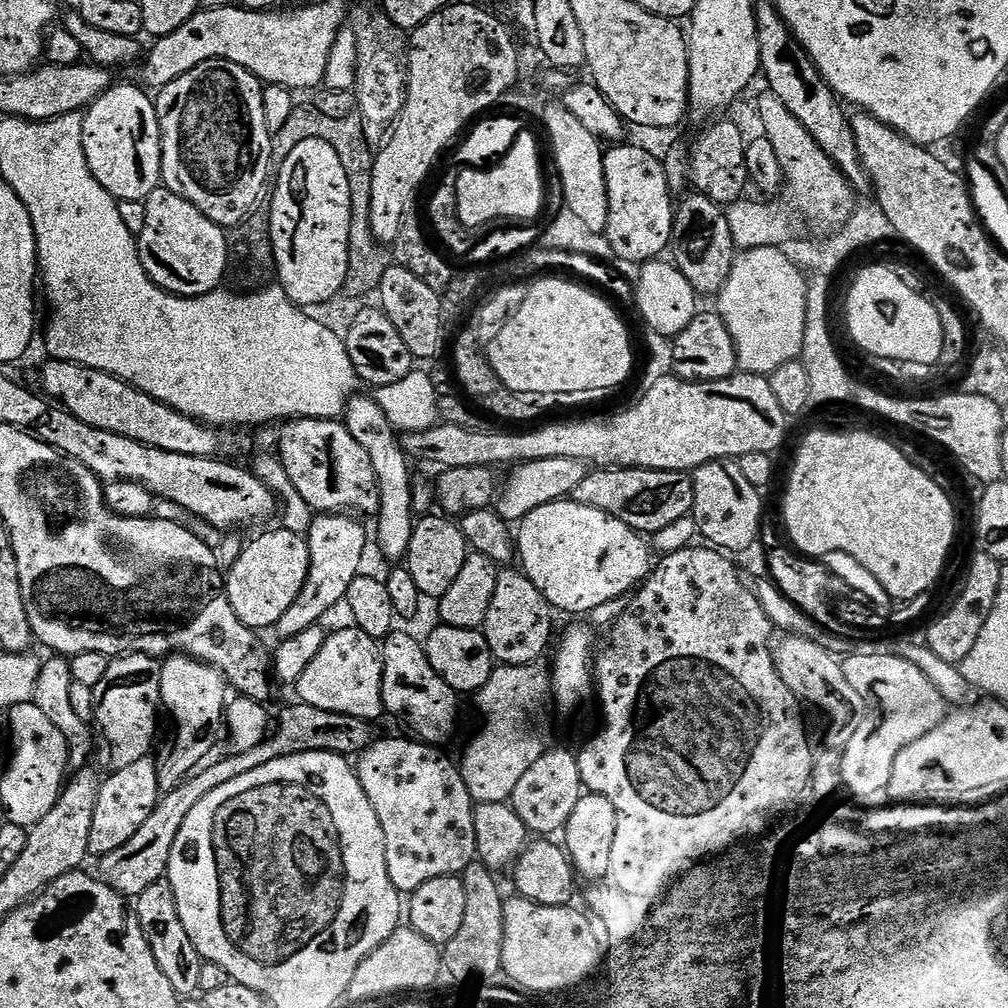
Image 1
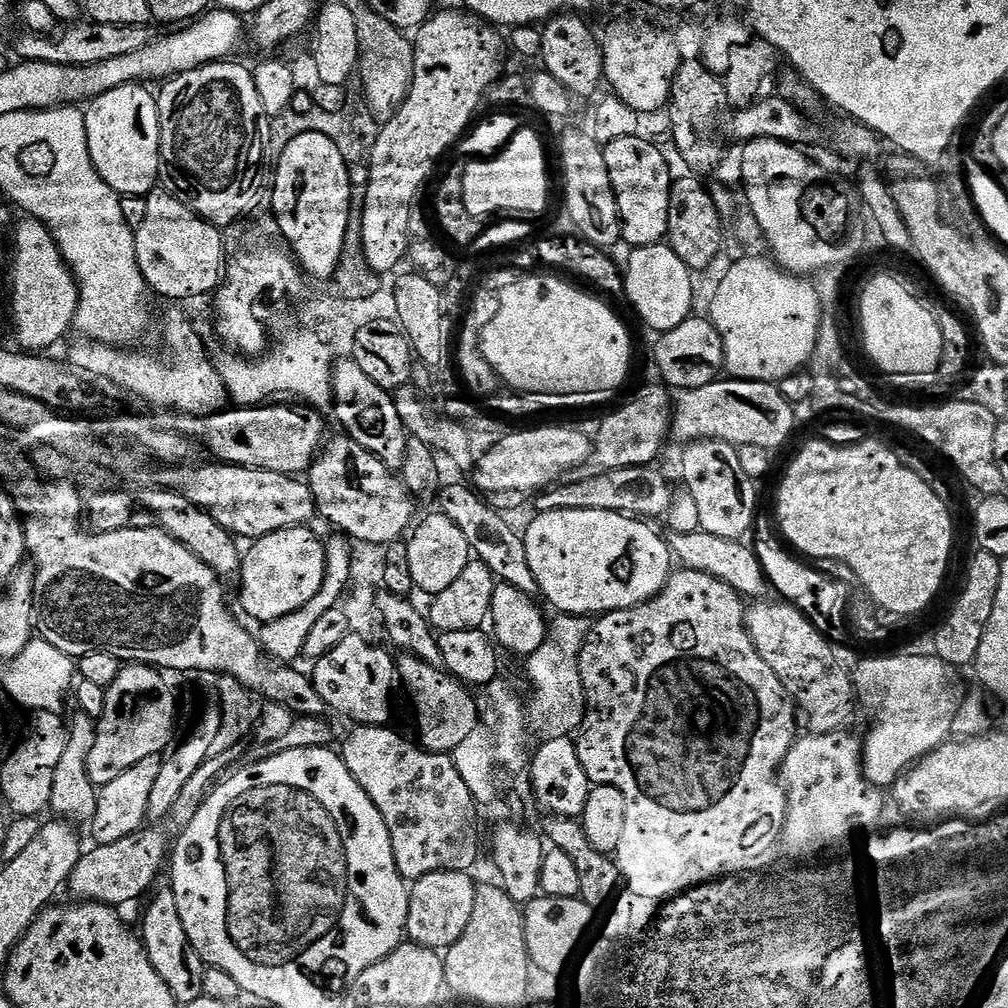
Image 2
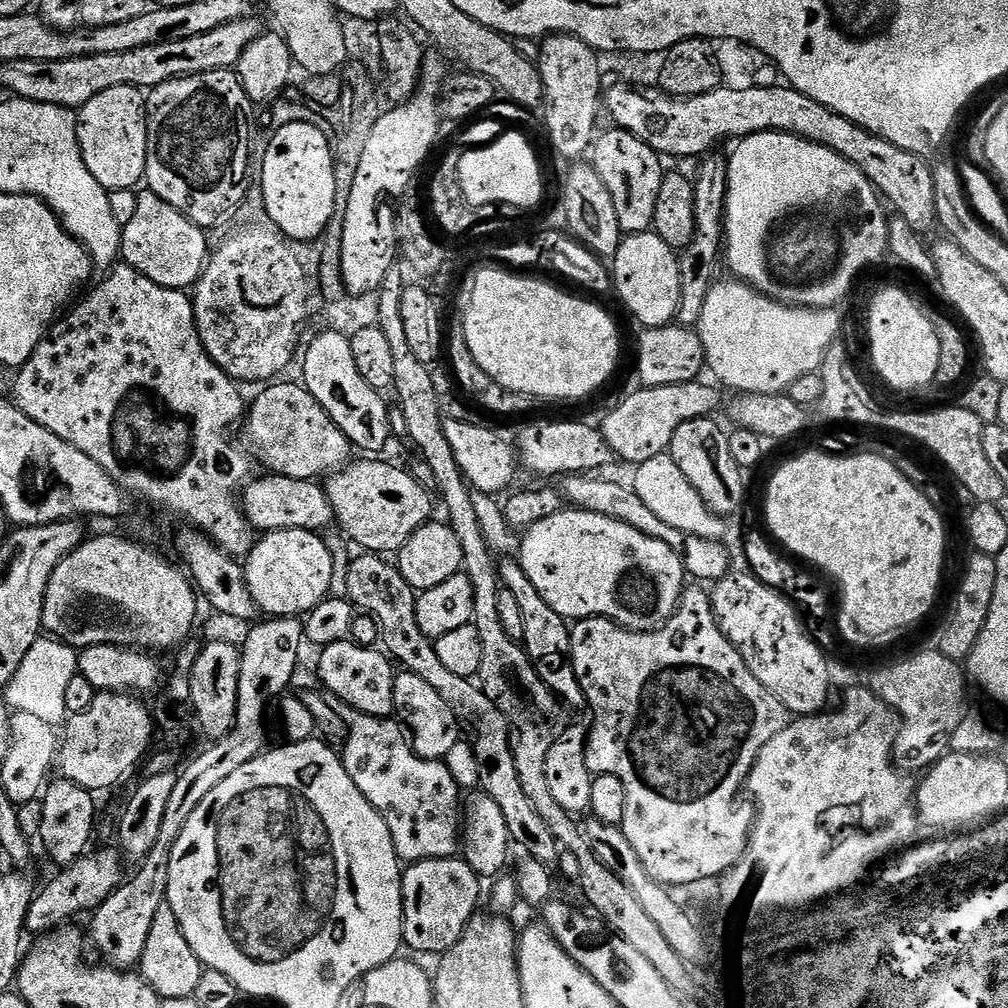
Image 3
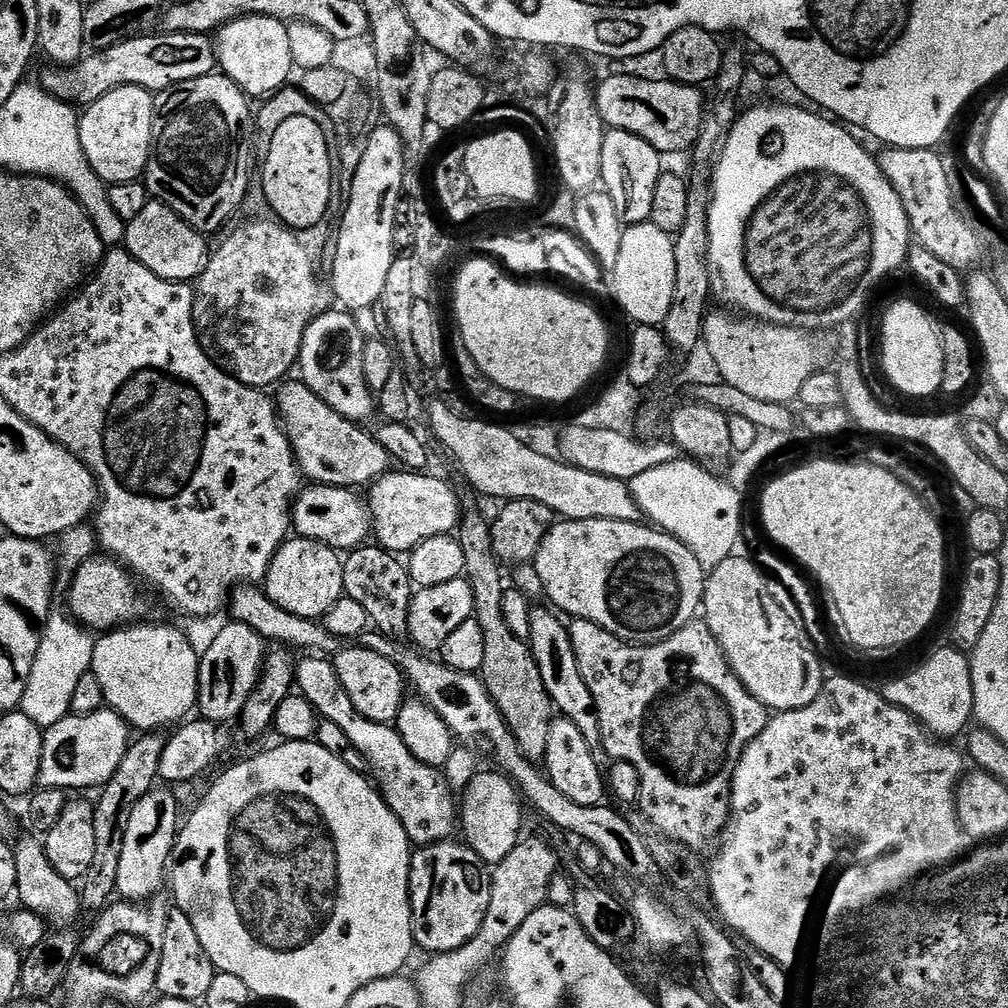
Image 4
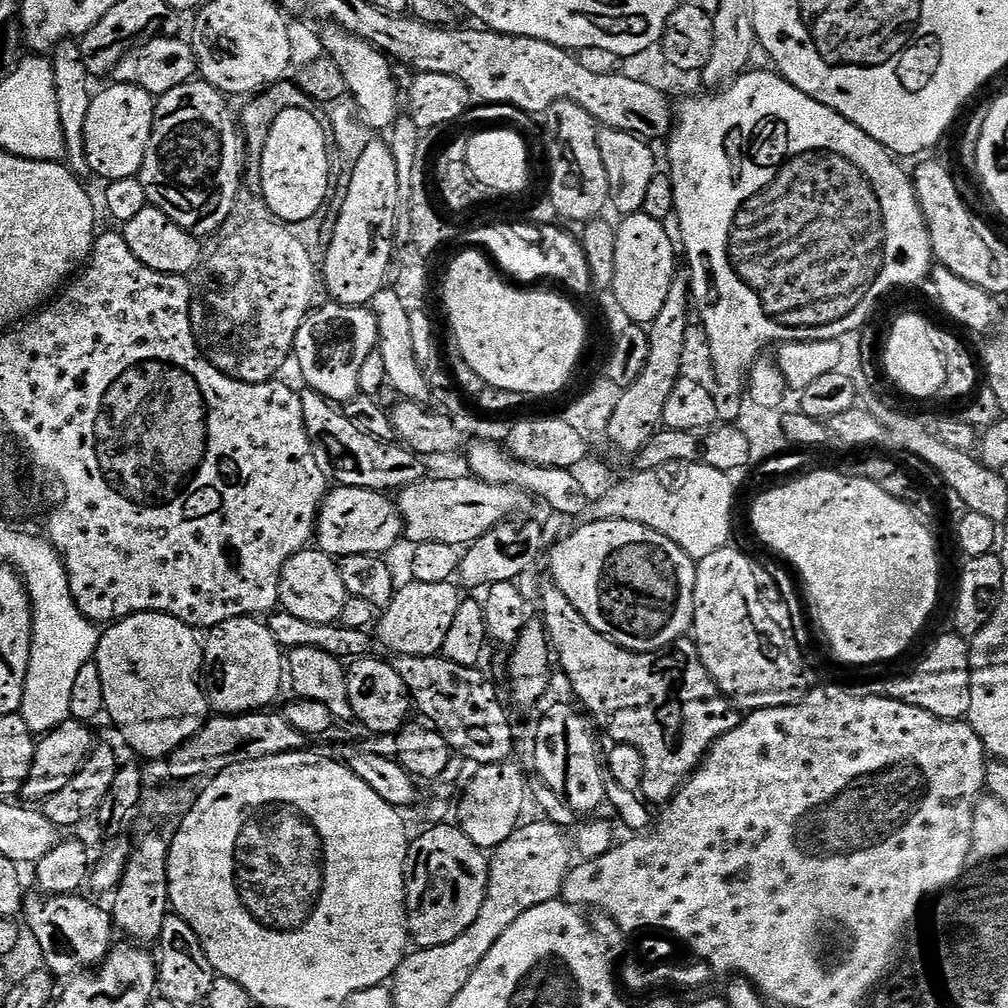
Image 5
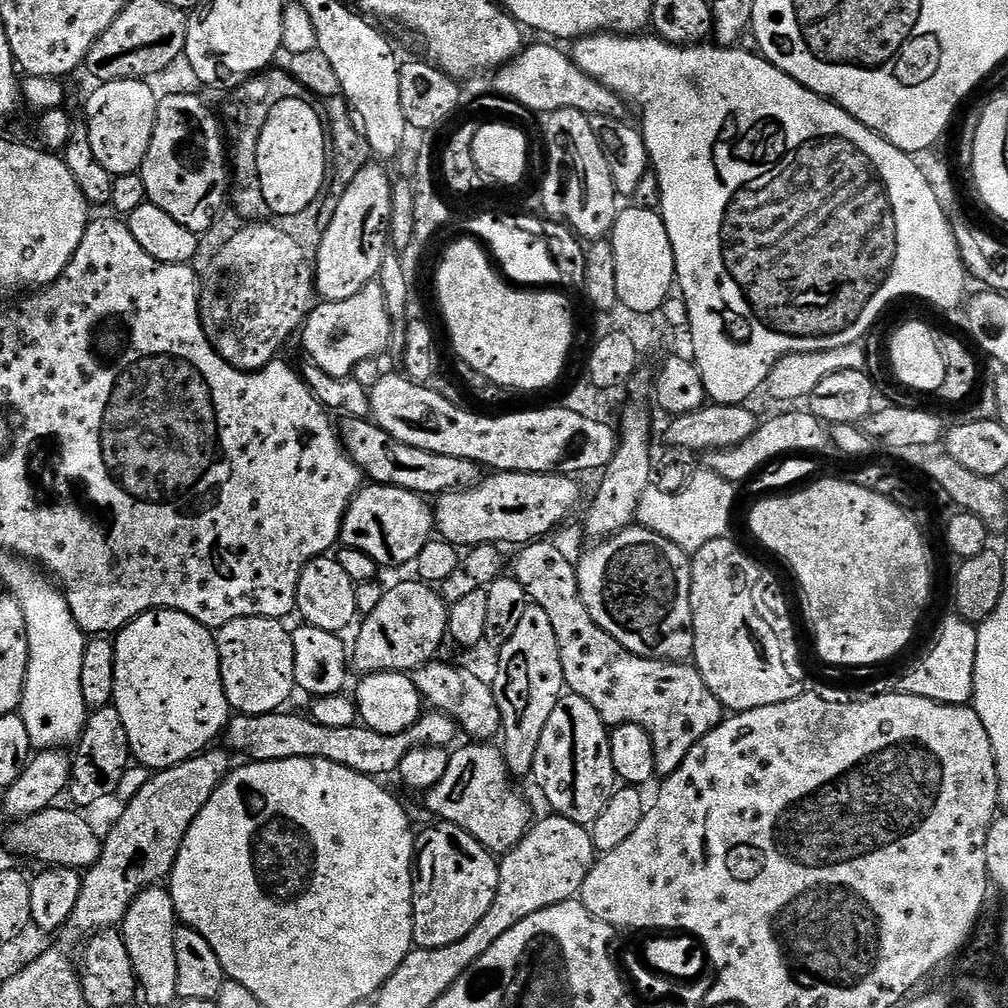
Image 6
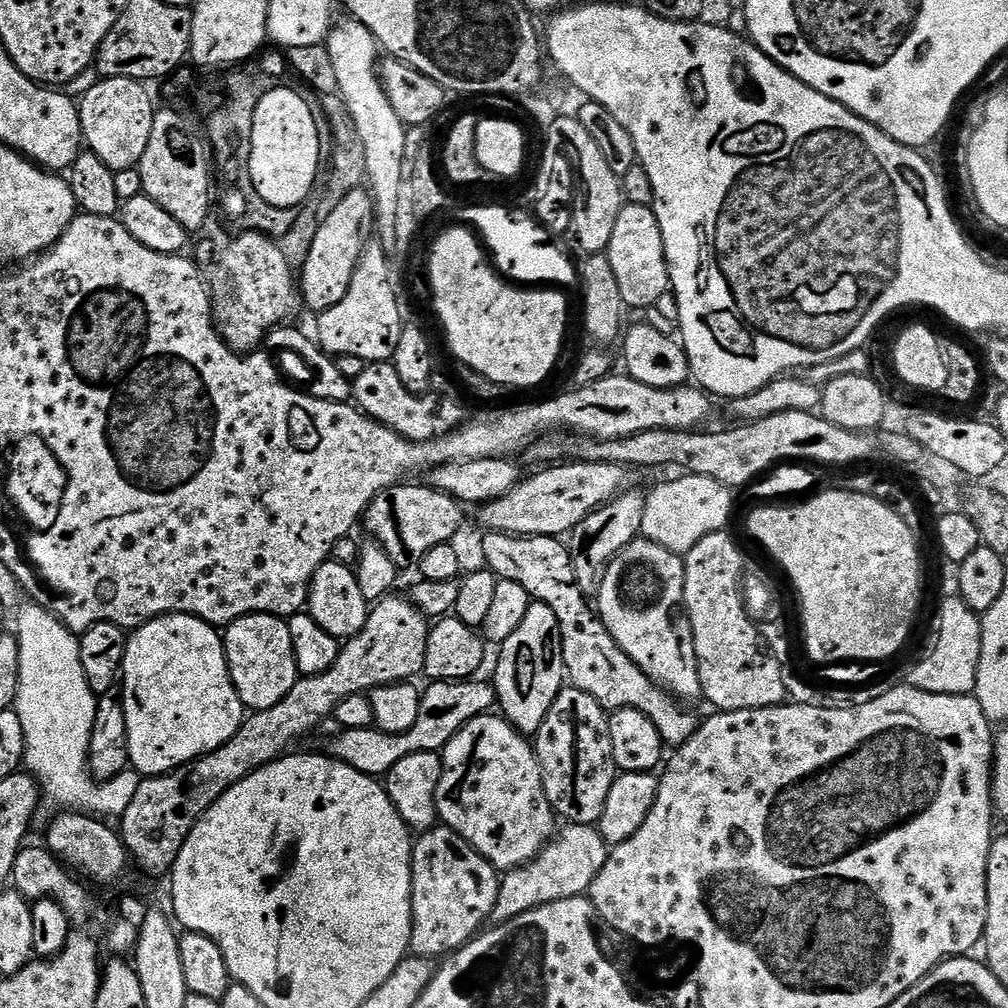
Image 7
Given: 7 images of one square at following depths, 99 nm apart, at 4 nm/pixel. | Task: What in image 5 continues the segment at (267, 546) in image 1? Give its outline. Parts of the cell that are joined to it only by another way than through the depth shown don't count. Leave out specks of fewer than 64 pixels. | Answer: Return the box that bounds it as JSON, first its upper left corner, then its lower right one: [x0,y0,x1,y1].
[280,546,350,624]

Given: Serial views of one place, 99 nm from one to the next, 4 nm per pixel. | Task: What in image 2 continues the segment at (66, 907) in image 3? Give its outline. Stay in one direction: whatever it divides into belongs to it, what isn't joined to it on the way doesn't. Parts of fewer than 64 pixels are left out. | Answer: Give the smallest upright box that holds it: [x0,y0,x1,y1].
[66,827,166,906]

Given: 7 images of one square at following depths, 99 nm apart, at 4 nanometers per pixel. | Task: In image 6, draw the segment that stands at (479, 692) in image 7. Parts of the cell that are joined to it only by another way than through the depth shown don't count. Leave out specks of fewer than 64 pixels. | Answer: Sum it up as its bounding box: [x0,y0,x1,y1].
[226,710,458,778]

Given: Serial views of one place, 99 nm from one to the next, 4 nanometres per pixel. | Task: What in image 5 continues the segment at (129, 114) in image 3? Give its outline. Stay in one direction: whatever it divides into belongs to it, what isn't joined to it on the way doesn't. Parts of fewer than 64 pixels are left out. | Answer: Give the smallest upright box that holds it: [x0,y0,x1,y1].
[84,83,157,182]

